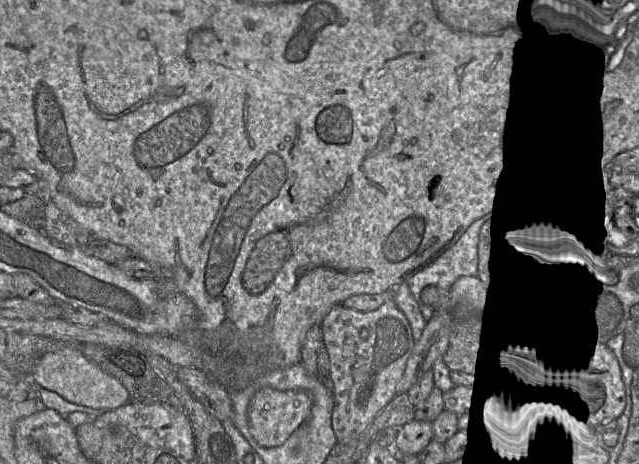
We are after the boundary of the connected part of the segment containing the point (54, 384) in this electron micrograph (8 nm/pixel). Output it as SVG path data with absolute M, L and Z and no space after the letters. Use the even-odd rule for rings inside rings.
M62 345L47 352L28 377L34 387L54 391L69 402L97 410L115 410L130 402L129 393L122 383L86 359L78 345Z

